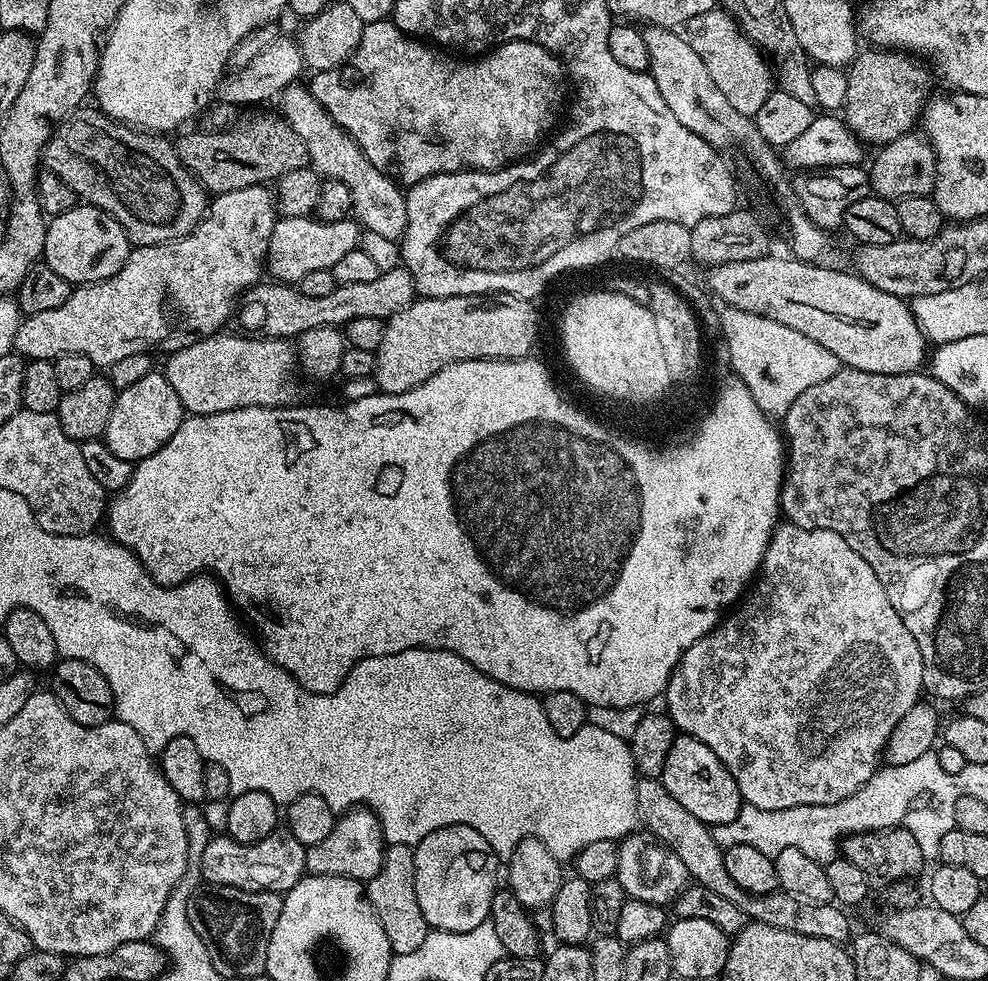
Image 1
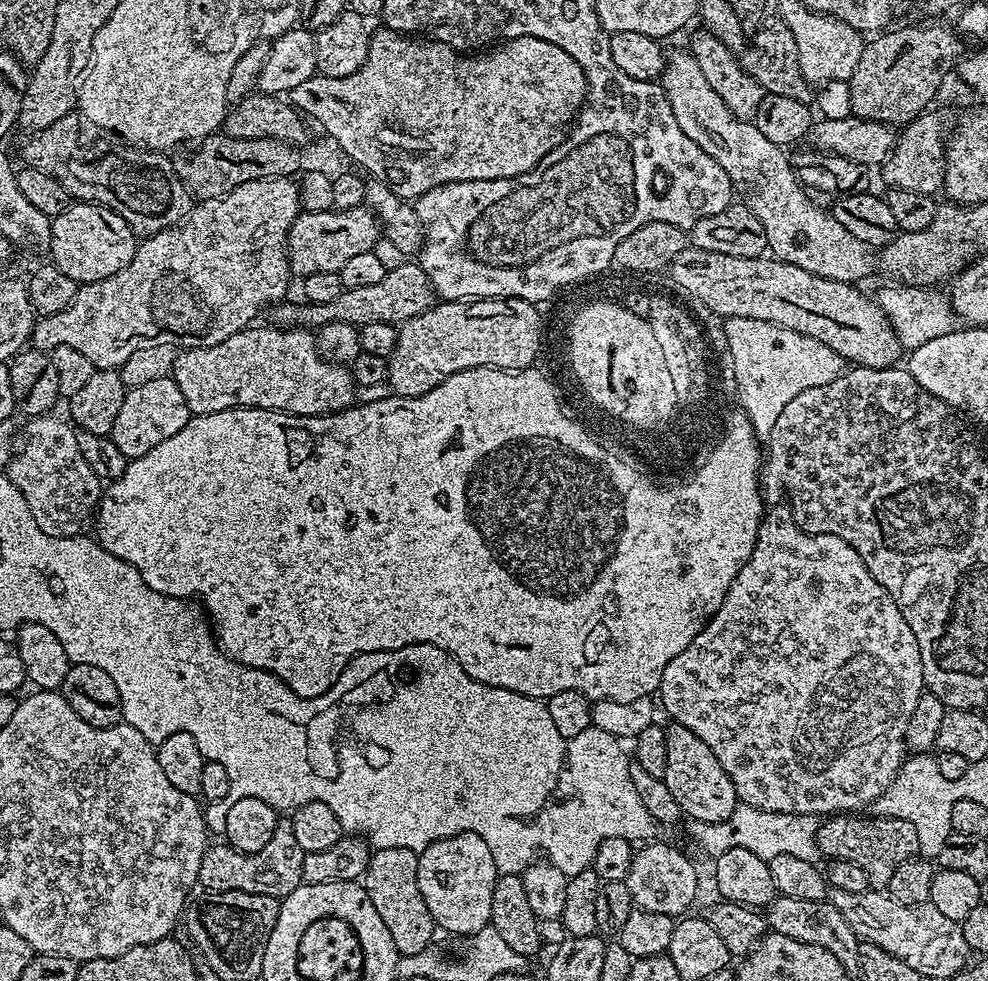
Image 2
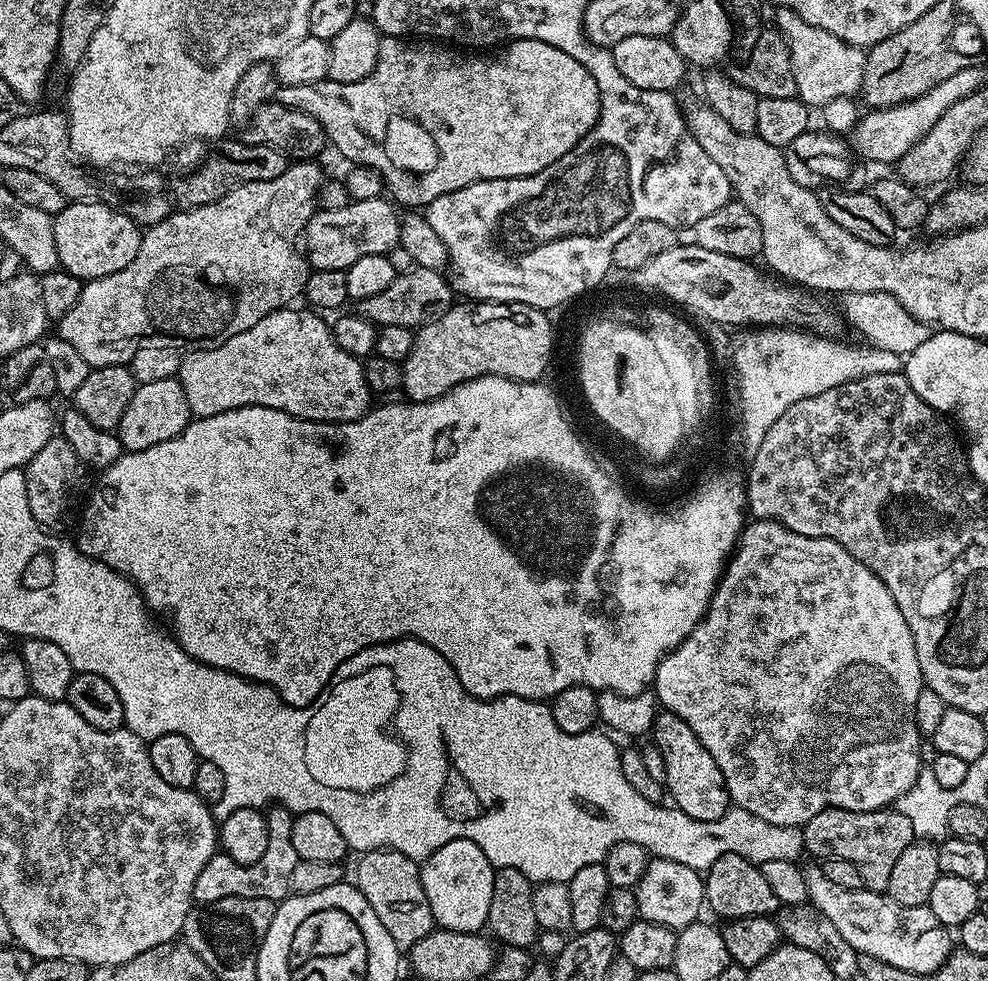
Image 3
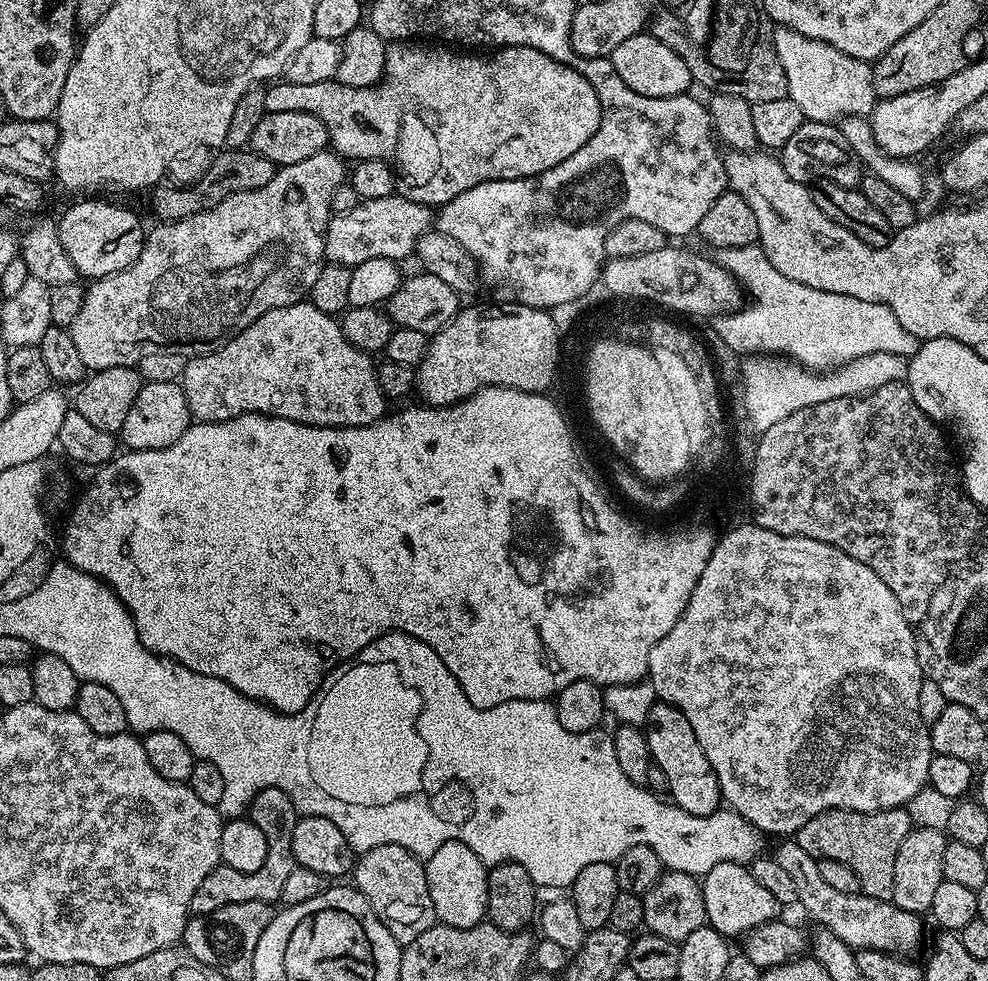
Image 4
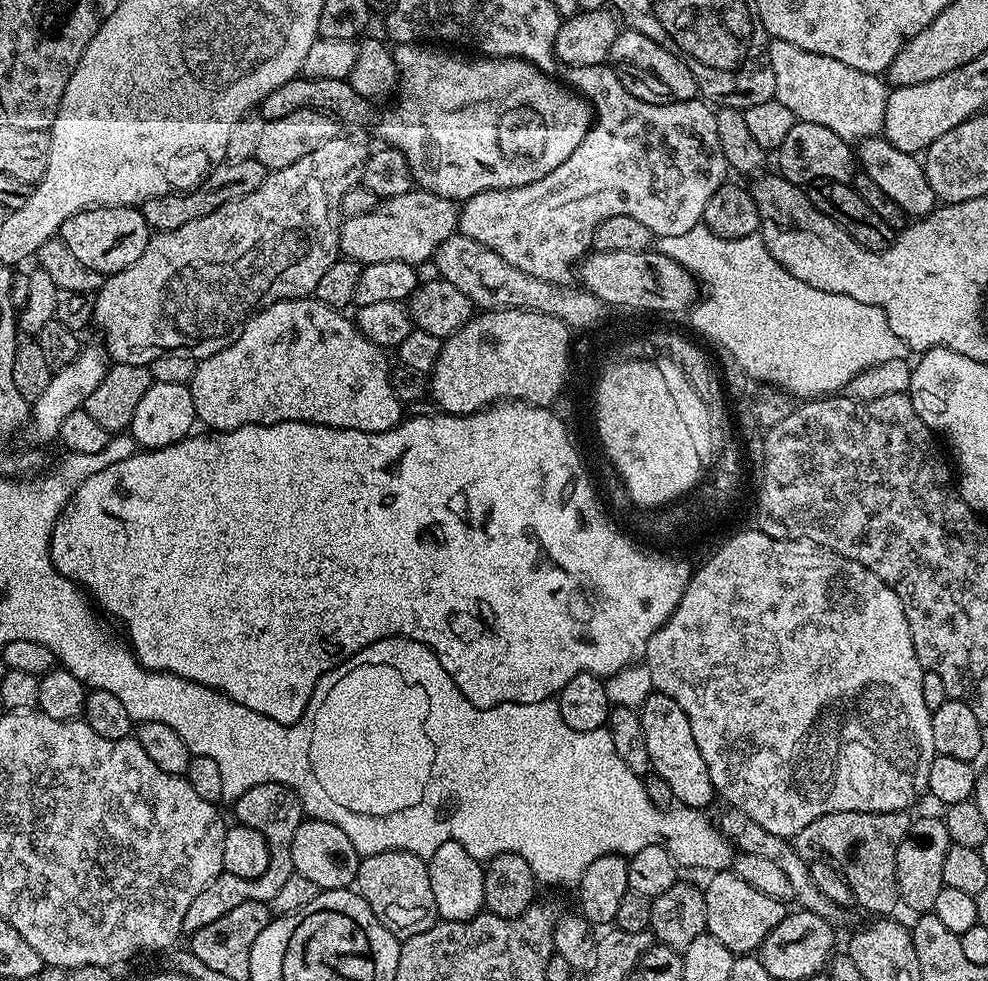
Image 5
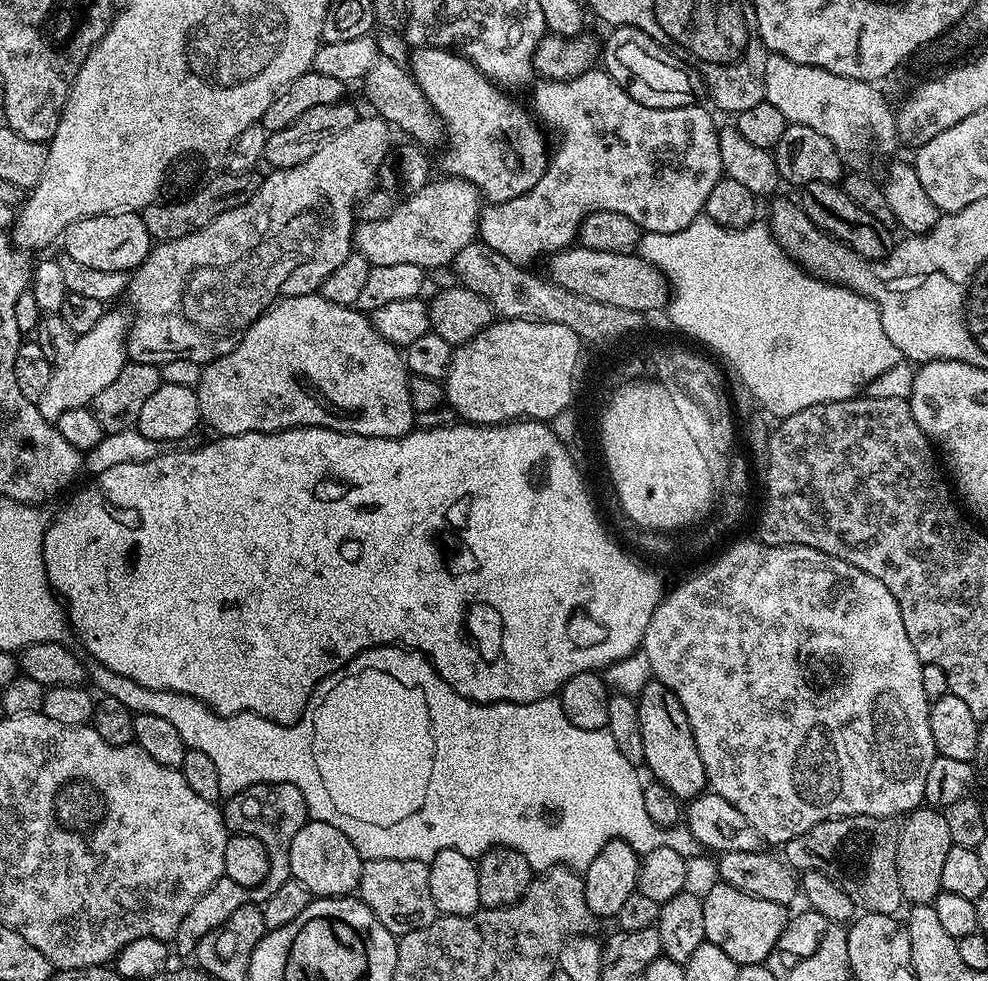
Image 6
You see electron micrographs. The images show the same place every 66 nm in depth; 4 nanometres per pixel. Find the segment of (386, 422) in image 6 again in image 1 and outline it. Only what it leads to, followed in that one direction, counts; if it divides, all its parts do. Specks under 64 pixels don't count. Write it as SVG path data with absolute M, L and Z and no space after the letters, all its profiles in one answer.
M224 330L167 357L162 371L170 386L174 386L185 413L205 416L235 408L286 408L297 403L298 352L293 341L259 334L239 335L231 336Z

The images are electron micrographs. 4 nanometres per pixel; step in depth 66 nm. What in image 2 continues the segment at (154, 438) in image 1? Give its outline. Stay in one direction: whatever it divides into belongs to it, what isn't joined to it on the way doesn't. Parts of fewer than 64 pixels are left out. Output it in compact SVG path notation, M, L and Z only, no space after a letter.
M169 375L125 391L122 407L110 435L114 446L118 446L122 454L126 454L129 460L137 460L142 454L154 450L154 446L166 442L166 438L178 434L178 430L186 426L189 418L186 398L182 398L182 390L178 390L178 386Z

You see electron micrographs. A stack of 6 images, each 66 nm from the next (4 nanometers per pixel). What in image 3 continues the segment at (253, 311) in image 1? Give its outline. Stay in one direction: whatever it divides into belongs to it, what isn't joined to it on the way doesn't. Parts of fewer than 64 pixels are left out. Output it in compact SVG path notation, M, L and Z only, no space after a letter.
M413 266L408 272L398 272L394 282L378 294L370 294L365 300L355 301L355 311L380 328L406 326L413 330L438 319L454 303L454 289L443 271Z

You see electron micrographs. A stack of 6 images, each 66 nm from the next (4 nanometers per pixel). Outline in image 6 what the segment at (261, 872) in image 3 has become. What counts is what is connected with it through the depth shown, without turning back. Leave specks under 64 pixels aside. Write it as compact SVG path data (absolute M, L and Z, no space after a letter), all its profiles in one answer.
M258 784L252 785L240 793L227 797L223 801L222 811L224 814L224 826L229 833L242 836L253 836L266 846L270 854L270 874L256 888L248 889L246 886L238 886L238 882L230 882L221 878L190 906L190 914L182 918L174 937L174 948L180 952L195 953L198 942L210 934L210 930L218 930L238 906L252 902L263 902L282 886L282 882L290 879L292 871L290 870L290 842L294 842L294 834L302 830L302 826L307 824L310 817L307 810L307 804L303 800L302 790L290 784Z

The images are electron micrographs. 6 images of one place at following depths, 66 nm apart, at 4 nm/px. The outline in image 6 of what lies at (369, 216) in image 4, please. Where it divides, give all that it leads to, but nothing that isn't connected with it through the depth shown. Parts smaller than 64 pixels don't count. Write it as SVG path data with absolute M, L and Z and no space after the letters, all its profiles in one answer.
M429 179L418 194L401 199L381 221L357 223L355 251L371 265L418 266L425 270L451 265L459 251L477 239L482 197L480 189L465 180L436 179Z

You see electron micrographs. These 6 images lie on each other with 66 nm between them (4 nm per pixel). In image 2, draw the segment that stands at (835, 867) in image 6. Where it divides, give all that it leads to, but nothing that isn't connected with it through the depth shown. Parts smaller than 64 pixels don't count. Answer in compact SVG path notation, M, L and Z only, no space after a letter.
M832 814L816 830L816 841L821 857L828 860L854 862L866 870L869 889L887 889L894 870L919 853L918 830L902 818L890 818L875 814Z

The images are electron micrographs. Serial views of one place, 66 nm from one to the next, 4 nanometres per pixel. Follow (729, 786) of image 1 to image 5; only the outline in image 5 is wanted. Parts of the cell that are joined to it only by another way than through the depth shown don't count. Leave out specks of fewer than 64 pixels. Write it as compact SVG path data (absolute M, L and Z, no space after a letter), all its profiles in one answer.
M652 691L640 709L642 730L646 734L646 750L650 750L651 771L661 776L670 786L672 799L677 805L697 810L707 809L707 804L714 800L716 788L710 782L710 770L706 770L706 758L690 734L690 718L682 711L682 706L661 692Z

